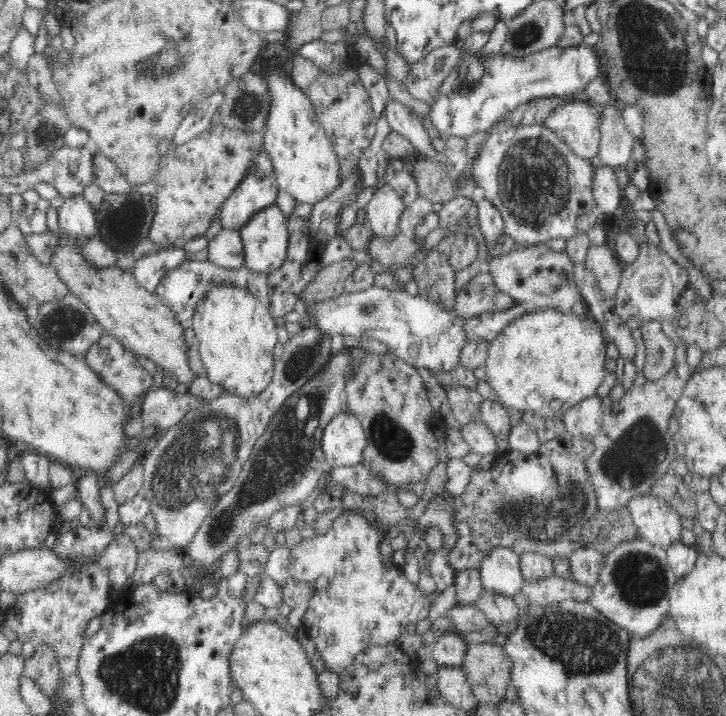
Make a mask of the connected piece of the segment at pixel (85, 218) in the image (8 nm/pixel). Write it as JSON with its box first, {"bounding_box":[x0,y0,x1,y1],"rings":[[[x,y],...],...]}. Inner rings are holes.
{"bounding_box":[57,196,98,238],"rings":[[[83,196],[66,199],[57,212],[61,232],[66,232],[70,236],[90,238],[98,234],[96,215]]]}

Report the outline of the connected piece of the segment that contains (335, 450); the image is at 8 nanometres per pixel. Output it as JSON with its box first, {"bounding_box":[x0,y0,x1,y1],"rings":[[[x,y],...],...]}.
{"bounding_box":[321,411,367,467],"rings":[[[349,411],[336,414],[324,430],[321,448],[328,467],[354,466],[361,462],[367,446],[362,423]]]}

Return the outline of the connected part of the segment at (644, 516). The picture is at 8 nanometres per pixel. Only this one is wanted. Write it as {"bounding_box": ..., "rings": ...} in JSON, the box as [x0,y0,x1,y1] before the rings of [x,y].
{"bounding_box":[628,494,680,548],"rings":[[[650,494],[628,500],[636,529],[650,544],[667,548],[680,542],[680,515],[667,501]]]}

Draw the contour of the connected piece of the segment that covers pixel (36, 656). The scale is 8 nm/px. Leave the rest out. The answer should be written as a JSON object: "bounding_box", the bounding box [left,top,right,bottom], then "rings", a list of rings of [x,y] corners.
{"bounding_box":[23,643,61,698],"rings":[[[45,643],[35,646],[35,653],[25,660],[23,674],[34,680],[48,698],[52,698],[61,678],[55,650]]]}

